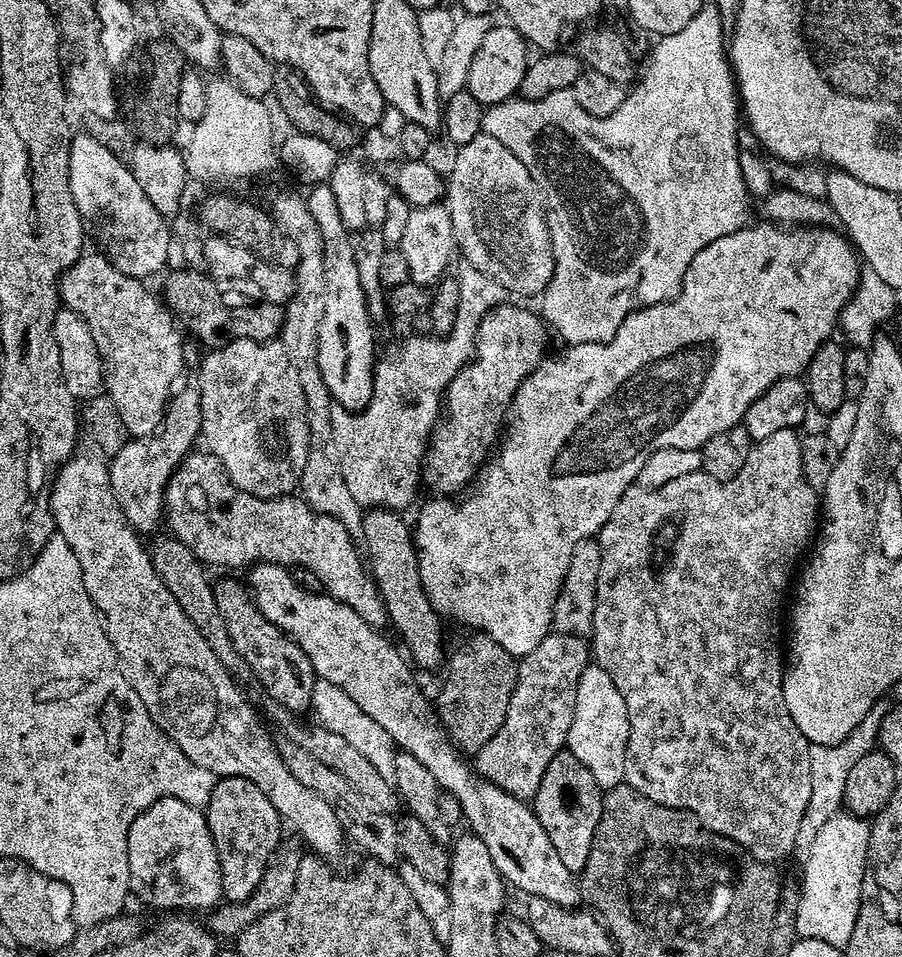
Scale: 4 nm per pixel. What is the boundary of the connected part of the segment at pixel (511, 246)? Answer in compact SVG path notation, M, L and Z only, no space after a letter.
M481 134L474 138L474 142L466 142L459 145L457 152L460 153L457 154L456 161L452 164L452 177L449 178L448 176L446 180L446 206L450 210L450 218L454 222L454 234L456 235L456 242L463 259L476 266L478 270L494 277L498 282L502 282L502 286L506 286L509 293L516 295L517 292L520 296L539 297L548 288L556 266L552 239L548 229L548 213L539 184L536 183L536 180L530 174L530 170L526 170L524 163L514 154L510 154L510 150L506 150L506 146L502 146L502 142L498 142L498 138L490 138Z

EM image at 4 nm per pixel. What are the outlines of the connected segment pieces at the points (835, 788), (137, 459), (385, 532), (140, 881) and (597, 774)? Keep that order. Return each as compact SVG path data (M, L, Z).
M865 722L858 725L846 739L838 744L810 743L810 806L806 806L806 814L802 814L802 826L798 830L797 845L807 850L814 842L818 830L830 822L836 813L841 811L846 794L846 778L850 778L850 770L866 755L873 751L878 744L879 727Z
M181 387L168 401L158 427L150 436L129 439L108 464L114 498L129 526L137 534L155 533L164 516L164 491L180 464L201 439L202 402L199 387Z
M370 508L364 512L362 542L364 540L368 546L366 564L371 571L372 581L382 594L391 625L395 625L404 635L403 647L411 663L417 669L436 668L440 664L440 659L441 664L445 659L444 628L440 625L442 617L422 586L413 529L409 521L407 524L400 516L403 515L395 508Z
M162 798L154 802L130 826L128 835L128 861L130 862L130 892L152 908L179 910L184 914L196 914L199 908L211 910L221 903L222 870L218 854L214 850L214 838L210 838L207 815L201 809L190 806L178 798Z
M589 663L588 668L582 672L582 678L578 680L578 698L574 702L574 718L570 722L570 730L568 731L567 751L574 754L574 758L578 758L578 762L582 762L582 766L586 766L586 770L590 770L590 774L594 774L594 782L598 782L598 786L602 790L616 788L619 784L625 783L624 775L626 774L626 750L628 749L628 739L630 738L630 714L626 710L626 698L622 698L622 690L618 690L618 686L614 686L614 678L610 678L610 674L606 674L606 670L602 670L599 664Z

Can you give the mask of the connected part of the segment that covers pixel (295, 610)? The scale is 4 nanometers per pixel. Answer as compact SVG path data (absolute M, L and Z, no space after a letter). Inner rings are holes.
M281 564L251 565L246 572L246 583L258 610L262 610L262 614L266 614L266 618L270 618L274 626L278 626L287 636L294 638L298 646L302 646L302 650L314 666L317 677L326 682L334 682L334 686L350 694L350 698L354 698L354 702L358 702L358 706L362 706L362 710L370 714L370 718L374 718L378 726L382 726L382 730L392 739L397 749L414 754L414 758L418 758L418 762L422 762L422 766L426 766L426 770L434 774L441 790L454 794L454 798L462 802L464 820L469 824L467 827L486 844L494 866L511 887L513 884L518 891L528 896L550 898L550 902L563 908L576 908L581 903L577 877L570 870L566 870L565 863L558 856L558 850L554 850L554 842L550 842L550 834L546 834L542 822L538 822L535 811L514 794L484 779L474 771L469 761L468 764L464 761L465 753L457 748L456 741L448 735L444 725L440 723L433 701L429 697L427 700L423 690L416 685L416 680L412 677L413 669L405 653L399 647L396 649L383 636L385 633L381 629L367 624L353 608L346 606L342 601L327 594L320 595L304 590L302 586L298 586L293 573L283 568Z

